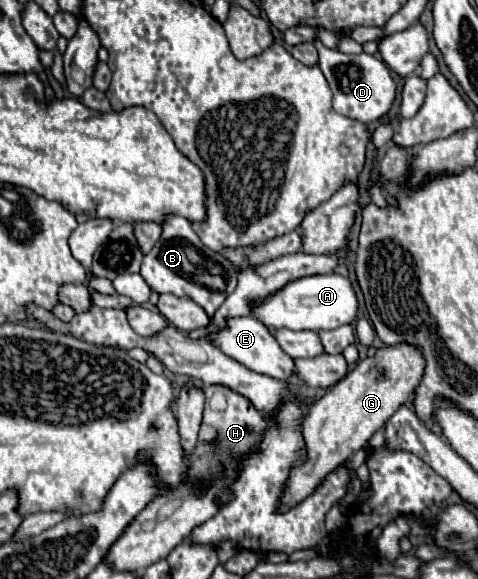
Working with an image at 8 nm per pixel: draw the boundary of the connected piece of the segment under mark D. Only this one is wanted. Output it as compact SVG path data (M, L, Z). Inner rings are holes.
M313 40L313 44L319 52L321 70L333 90L333 110L337 114L343 114L347 118L367 124L383 118L389 112L395 100L395 80L391 78L391 70L381 58L365 52L361 54L335 52L331 48L325 48L321 40Z

